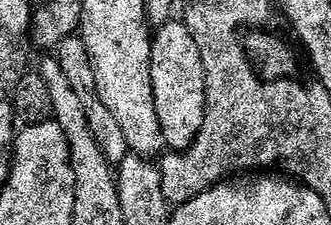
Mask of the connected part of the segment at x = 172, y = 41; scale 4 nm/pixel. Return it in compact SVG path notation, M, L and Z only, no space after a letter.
M171 19L153 34L150 43L150 66L152 67L152 91L156 99L156 115L160 121L166 149L185 151L196 139L204 121L206 80L204 63L196 43L181 20Z

